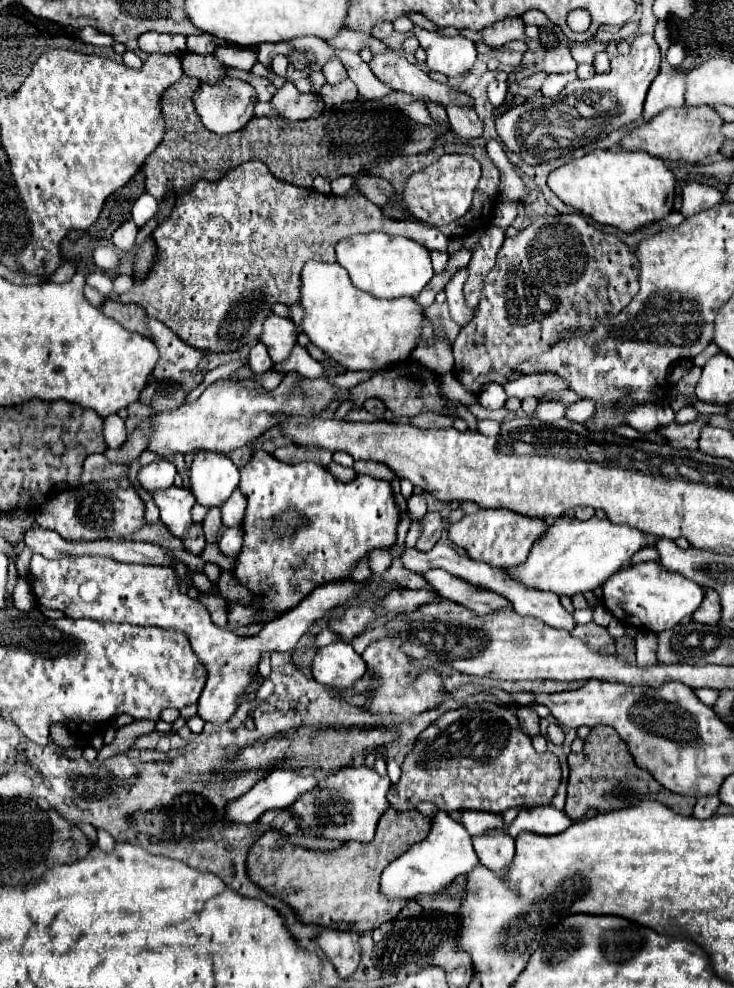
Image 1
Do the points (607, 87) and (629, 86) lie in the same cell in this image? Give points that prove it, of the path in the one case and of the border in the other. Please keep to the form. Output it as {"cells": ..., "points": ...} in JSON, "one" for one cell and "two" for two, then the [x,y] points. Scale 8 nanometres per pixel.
{"cells":"one","points":[[617,79]]}

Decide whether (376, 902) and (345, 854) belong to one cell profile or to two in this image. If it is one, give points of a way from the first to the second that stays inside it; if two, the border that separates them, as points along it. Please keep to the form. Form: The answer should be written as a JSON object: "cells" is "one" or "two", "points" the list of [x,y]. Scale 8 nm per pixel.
{"cells":"one","points":[[358,884]]}

